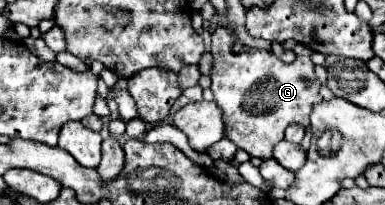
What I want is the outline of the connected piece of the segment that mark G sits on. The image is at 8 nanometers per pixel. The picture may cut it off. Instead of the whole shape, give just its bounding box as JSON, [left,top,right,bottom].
[211,28,321,160]

